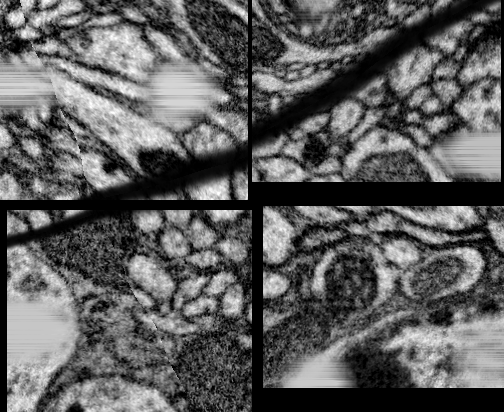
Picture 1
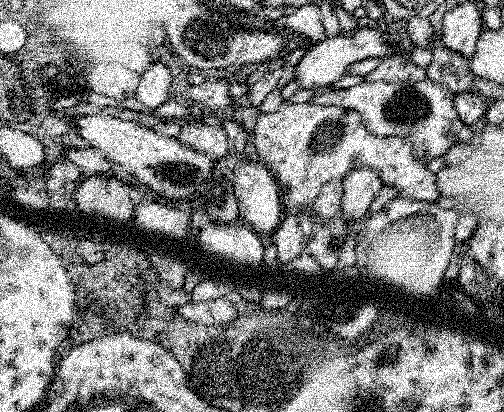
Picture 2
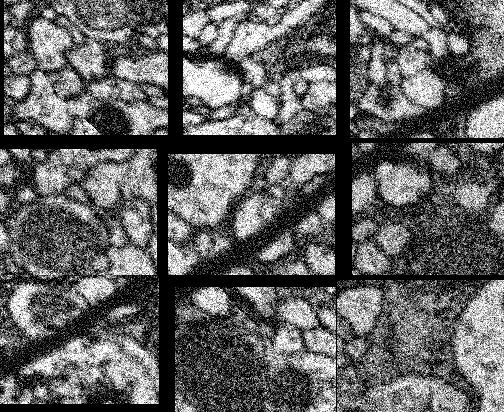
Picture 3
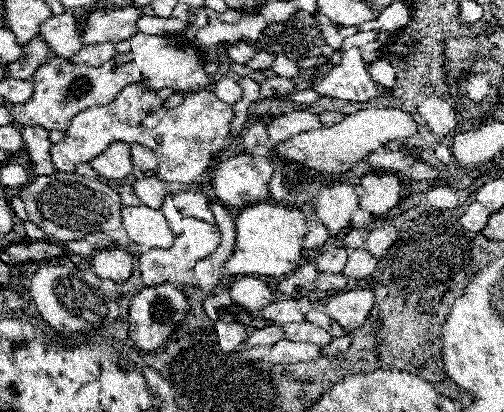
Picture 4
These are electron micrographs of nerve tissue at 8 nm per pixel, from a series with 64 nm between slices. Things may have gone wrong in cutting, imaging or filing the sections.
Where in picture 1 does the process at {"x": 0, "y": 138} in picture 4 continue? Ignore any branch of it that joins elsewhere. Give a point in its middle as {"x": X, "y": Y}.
{"x": 449, "y": 92}

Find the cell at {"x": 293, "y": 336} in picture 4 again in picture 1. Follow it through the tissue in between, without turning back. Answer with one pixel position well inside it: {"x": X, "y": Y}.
{"x": 205, "y": 306}

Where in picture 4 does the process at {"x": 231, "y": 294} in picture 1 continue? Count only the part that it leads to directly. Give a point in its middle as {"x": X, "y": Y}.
{"x": 269, "y": 335}

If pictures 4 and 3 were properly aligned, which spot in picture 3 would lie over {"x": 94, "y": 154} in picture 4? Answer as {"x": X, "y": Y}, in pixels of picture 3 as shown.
{"x": 81, "y": 177}

